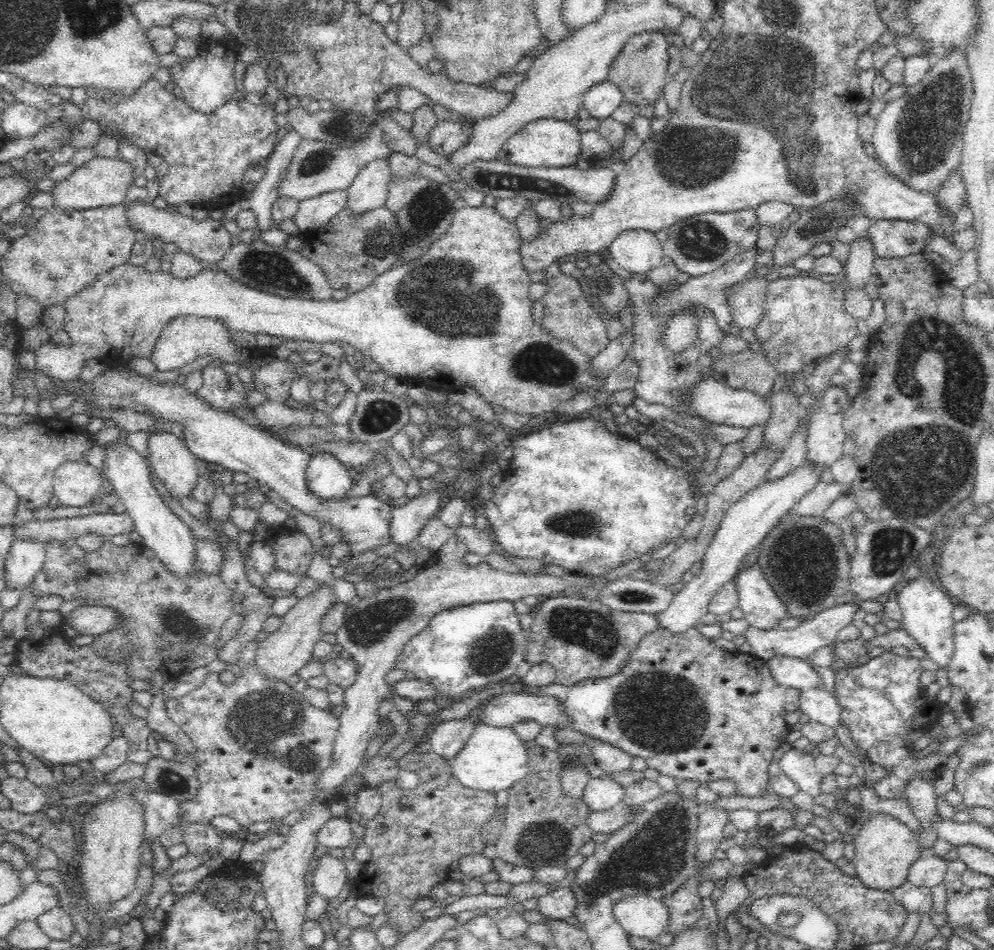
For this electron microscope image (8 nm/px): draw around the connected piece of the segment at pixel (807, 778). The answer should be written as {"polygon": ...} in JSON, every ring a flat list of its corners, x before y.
{"polygon":[[791,749,786,752,778,762,780,763,781,772,784,772,794,784,812,796,820,796,822,794,823,778,817,771,813,758,808,754,808,750,799,751]]}

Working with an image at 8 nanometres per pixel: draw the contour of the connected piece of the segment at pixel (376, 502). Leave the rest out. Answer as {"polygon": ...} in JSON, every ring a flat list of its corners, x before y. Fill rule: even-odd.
{"polygon":[[108,363,107,370,98,374,89,385,84,384,79,376,72,380,53,378,55,381,53,392,66,384,67,394,71,394,69,393,71,391,73,394,82,395,86,404,96,403,108,409,120,407,124,410,153,414,161,418,159,419,161,421,171,420,183,424,185,429,181,438,186,441,188,450,195,457,207,462,216,462,235,473,244,472,252,484,259,485,264,490,274,490,284,502,288,502,298,512,316,518,321,526,337,528,341,534,341,541,350,546,351,556,356,557,378,546,392,543,390,537,392,505,389,503,374,497,374,494,351,498,339,496,331,499,322,499,314,495,308,489,306,472,311,456,300,447,292,447,263,429,246,424,231,412,214,408,197,393,188,391,179,381,171,384,158,383,150,381,148,375,138,377,125,375,124,371,129,370,126,365]]}

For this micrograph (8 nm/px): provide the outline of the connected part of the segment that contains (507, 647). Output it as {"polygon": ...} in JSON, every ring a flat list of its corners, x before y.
{"polygon":[[494,600,450,608,434,616,422,632,415,634,408,644,404,645,395,668,405,673,412,672,417,680,432,685,436,691,435,701,439,701,442,706,449,706,464,700,470,690,477,692,484,690,491,683,513,680,517,669,524,661,526,661,526,633,520,625,518,612,512,602]]}

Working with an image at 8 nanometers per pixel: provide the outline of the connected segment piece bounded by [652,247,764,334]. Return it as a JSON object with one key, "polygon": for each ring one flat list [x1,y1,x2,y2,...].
{"polygon":[[756,247,750,248,748,252,736,256,735,260,728,262,728,264,718,271,708,275,692,277,685,284,676,284,672,287,663,288,664,292,660,294,660,298,656,300,656,304,652,307,656,307,656,311,660,311,660,313,667,314,667,310,672,307,683,307,684,305,690,304,705,305,706,308,709,308,714,313,720,329,728,334,731,314,725,297,725,290,746,279,748,273,755,268,756,260,758,260,758,256,760,256,763,251,764,250]]}

